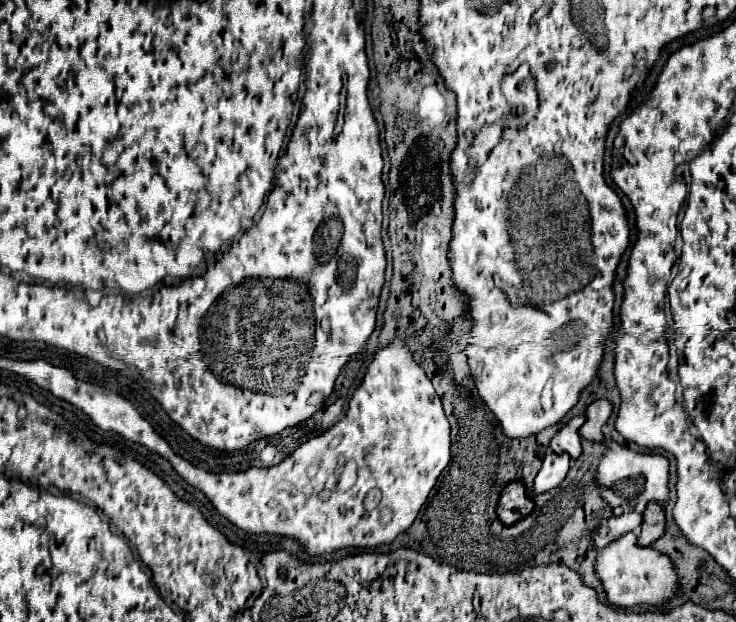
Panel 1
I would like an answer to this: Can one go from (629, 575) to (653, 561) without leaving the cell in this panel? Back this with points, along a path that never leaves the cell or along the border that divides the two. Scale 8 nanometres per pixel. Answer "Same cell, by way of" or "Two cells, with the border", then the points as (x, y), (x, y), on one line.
Same cell, by way of (638, 567)

